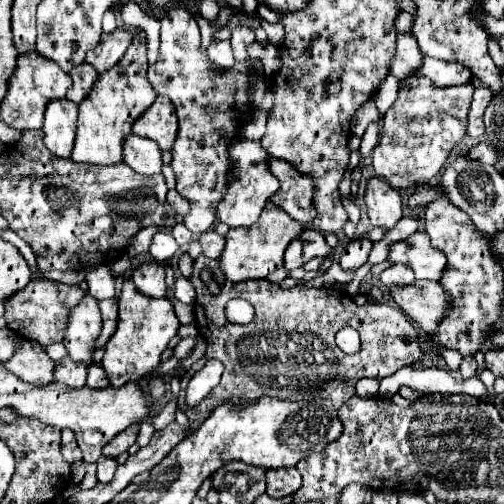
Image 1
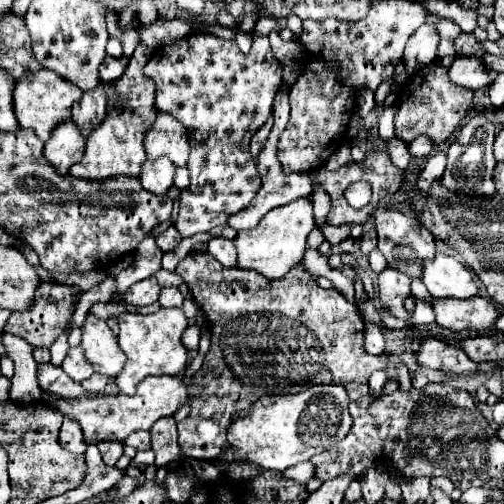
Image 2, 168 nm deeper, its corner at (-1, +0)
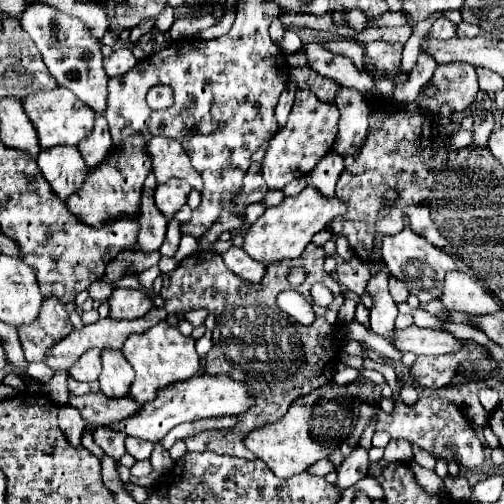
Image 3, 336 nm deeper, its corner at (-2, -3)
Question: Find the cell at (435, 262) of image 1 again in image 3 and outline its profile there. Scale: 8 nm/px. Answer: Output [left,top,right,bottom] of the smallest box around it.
[440,272,502,316]

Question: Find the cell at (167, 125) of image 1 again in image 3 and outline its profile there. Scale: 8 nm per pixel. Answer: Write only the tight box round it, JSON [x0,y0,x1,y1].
[146,136,202,192]

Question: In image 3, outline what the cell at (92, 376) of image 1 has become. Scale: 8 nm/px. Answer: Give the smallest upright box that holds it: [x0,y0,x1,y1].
[67,376,100,395]

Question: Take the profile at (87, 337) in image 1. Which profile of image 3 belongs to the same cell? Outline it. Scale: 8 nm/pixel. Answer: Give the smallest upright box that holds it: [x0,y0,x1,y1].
[100,350,134,398]

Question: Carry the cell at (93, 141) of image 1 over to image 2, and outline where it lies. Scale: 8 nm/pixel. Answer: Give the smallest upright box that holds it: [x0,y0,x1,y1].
[69,43,157,179]

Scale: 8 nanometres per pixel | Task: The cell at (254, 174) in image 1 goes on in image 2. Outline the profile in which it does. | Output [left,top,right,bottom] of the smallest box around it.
[227,89,313,231]

